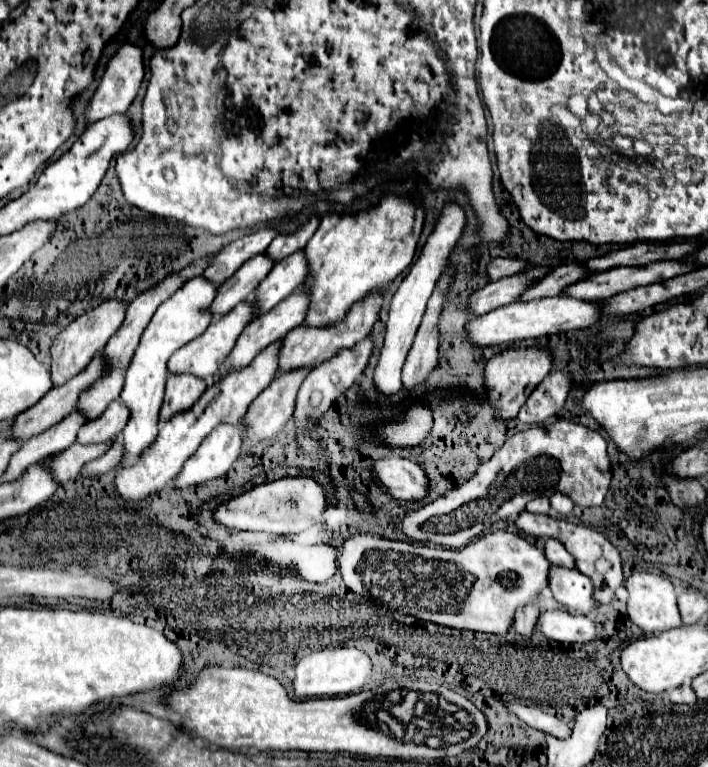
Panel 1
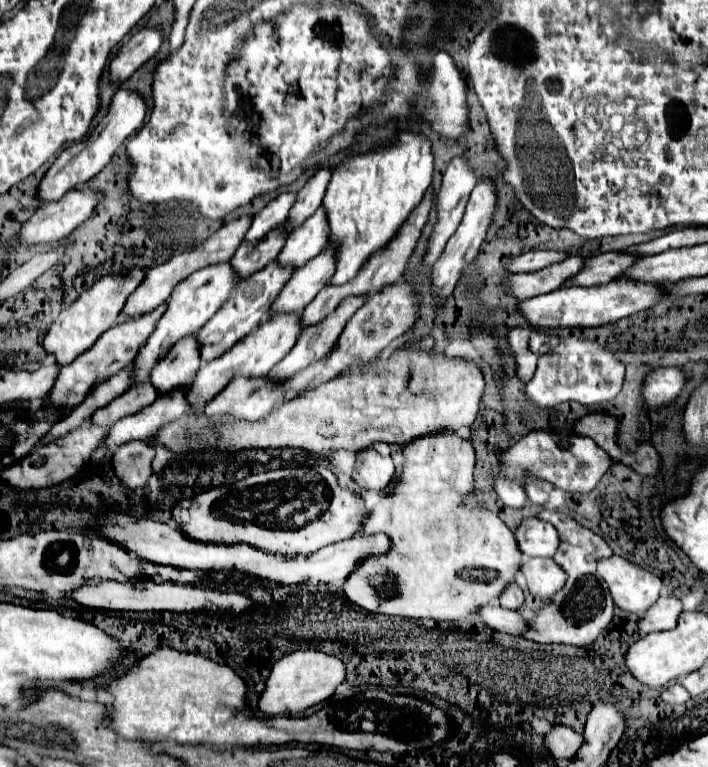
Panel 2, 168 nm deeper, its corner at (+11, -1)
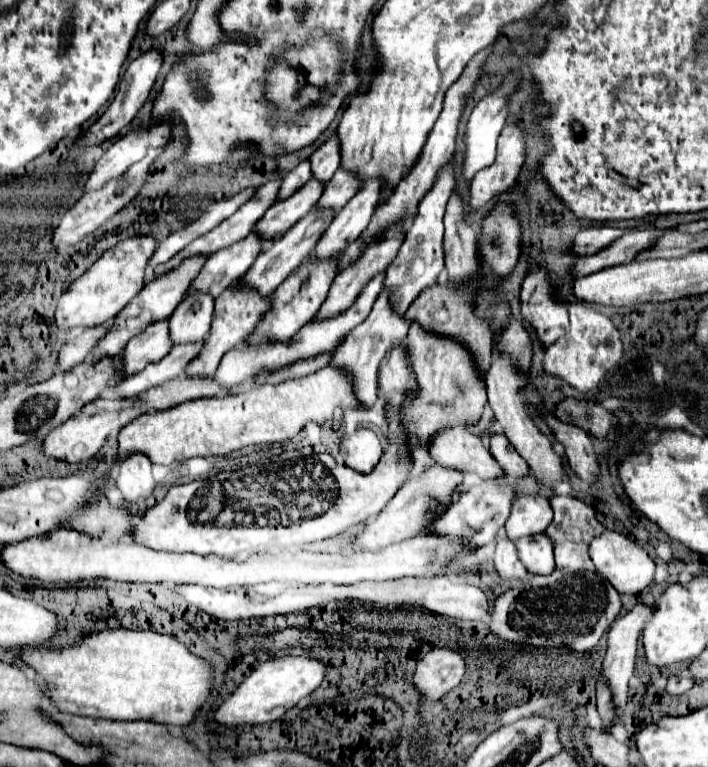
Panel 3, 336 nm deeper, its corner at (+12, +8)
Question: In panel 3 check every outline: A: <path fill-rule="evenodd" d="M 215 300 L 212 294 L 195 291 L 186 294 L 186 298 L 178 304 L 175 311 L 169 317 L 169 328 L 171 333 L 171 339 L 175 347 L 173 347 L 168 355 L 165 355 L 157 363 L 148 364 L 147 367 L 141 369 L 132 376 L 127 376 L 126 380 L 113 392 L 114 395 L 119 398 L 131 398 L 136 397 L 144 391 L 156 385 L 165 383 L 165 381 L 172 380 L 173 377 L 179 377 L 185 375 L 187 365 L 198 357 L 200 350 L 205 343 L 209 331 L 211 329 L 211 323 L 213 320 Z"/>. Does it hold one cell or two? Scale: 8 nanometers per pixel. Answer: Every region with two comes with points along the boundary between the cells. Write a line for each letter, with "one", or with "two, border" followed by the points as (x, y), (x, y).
A: two, border (204, 340), (181, 343), (175, 346)

